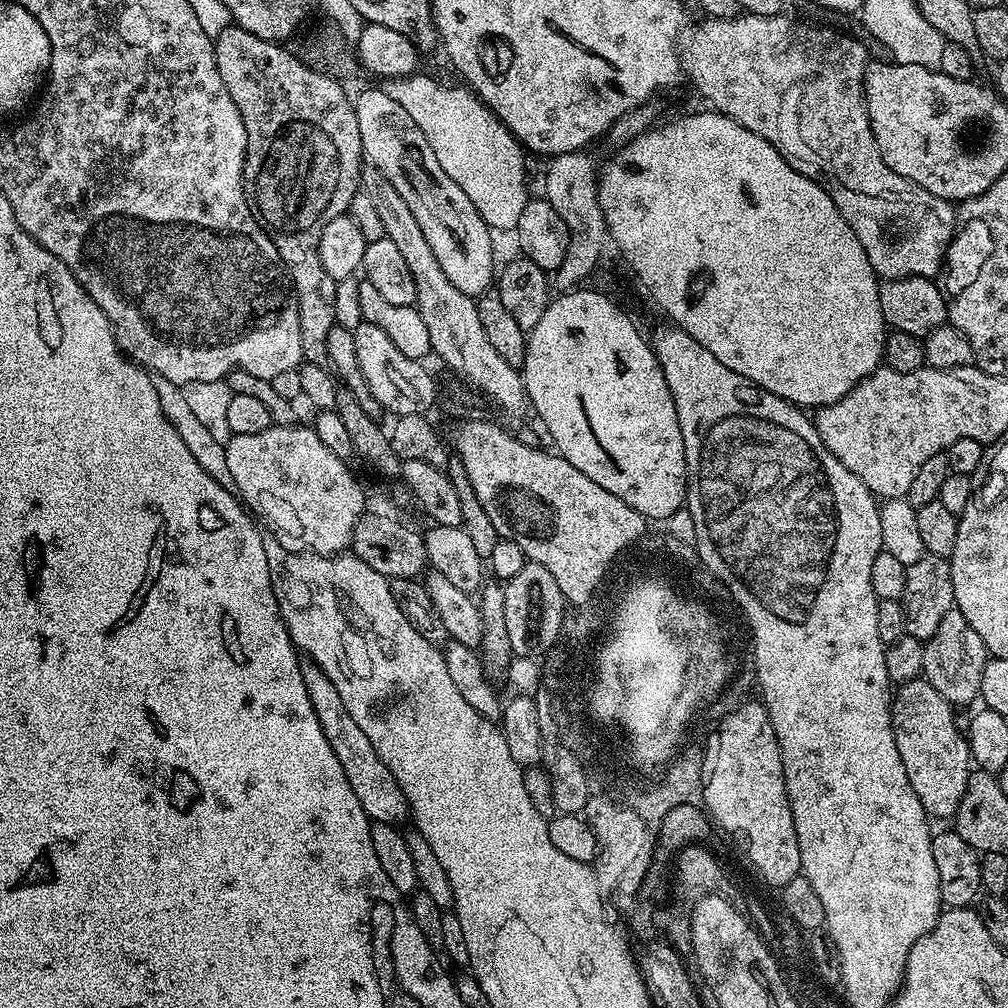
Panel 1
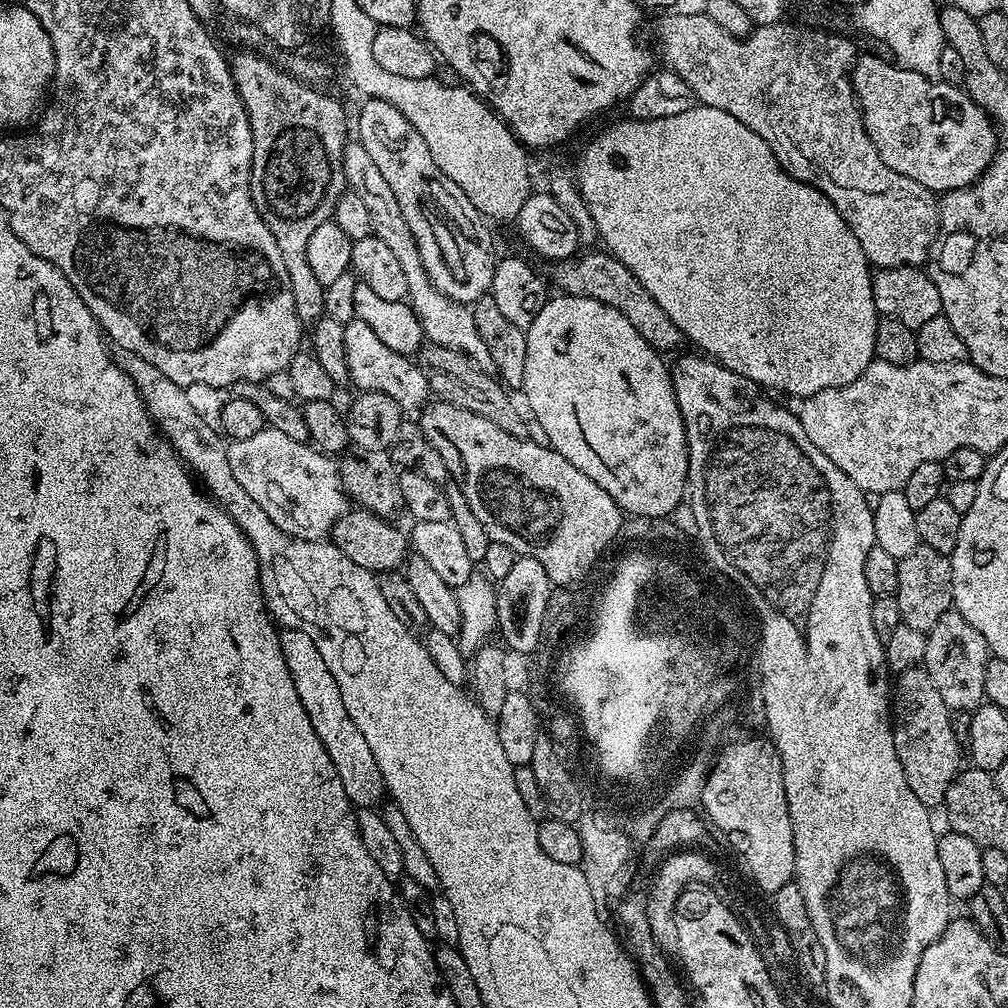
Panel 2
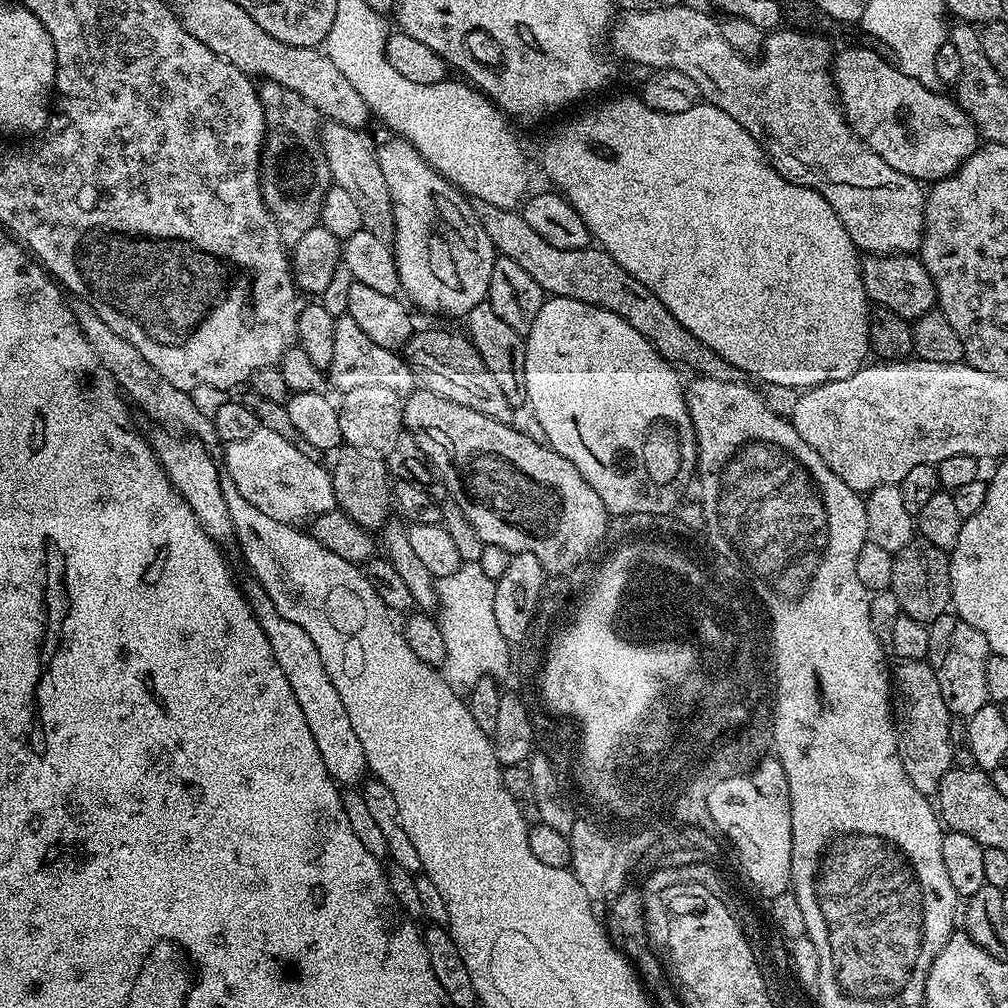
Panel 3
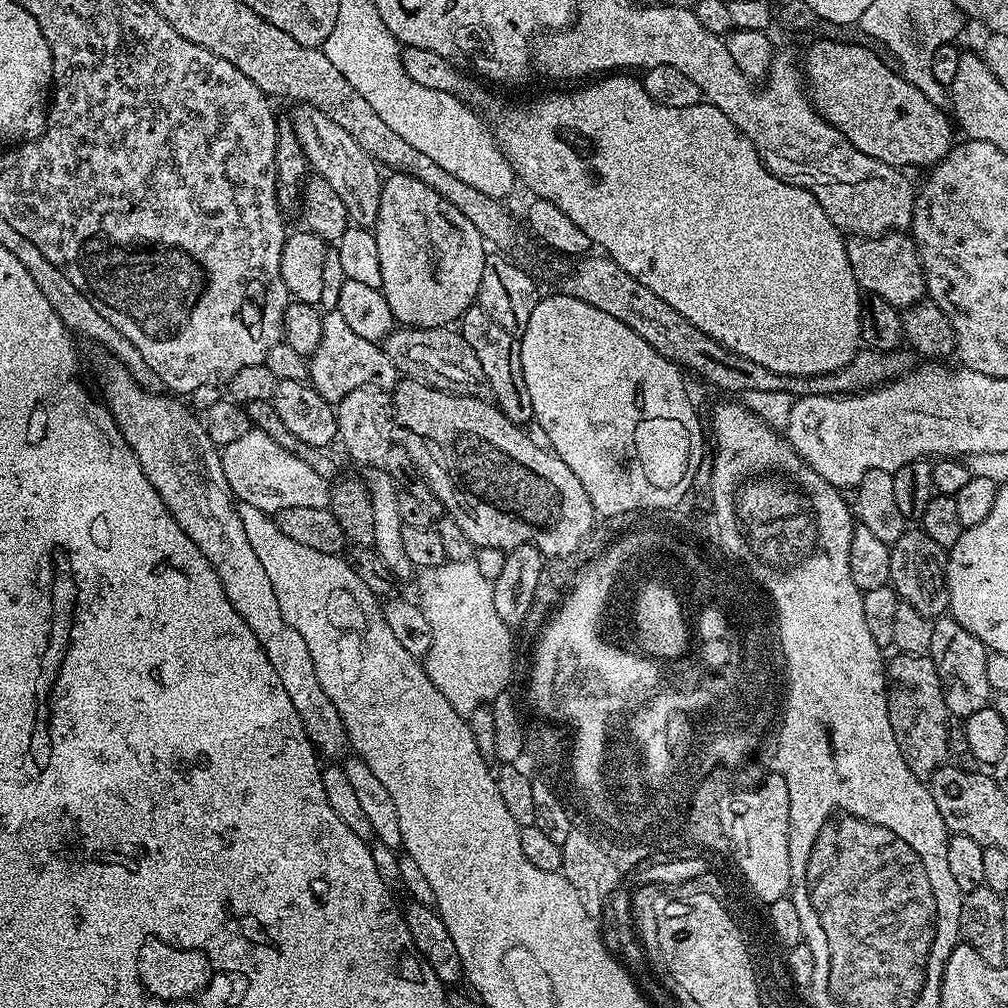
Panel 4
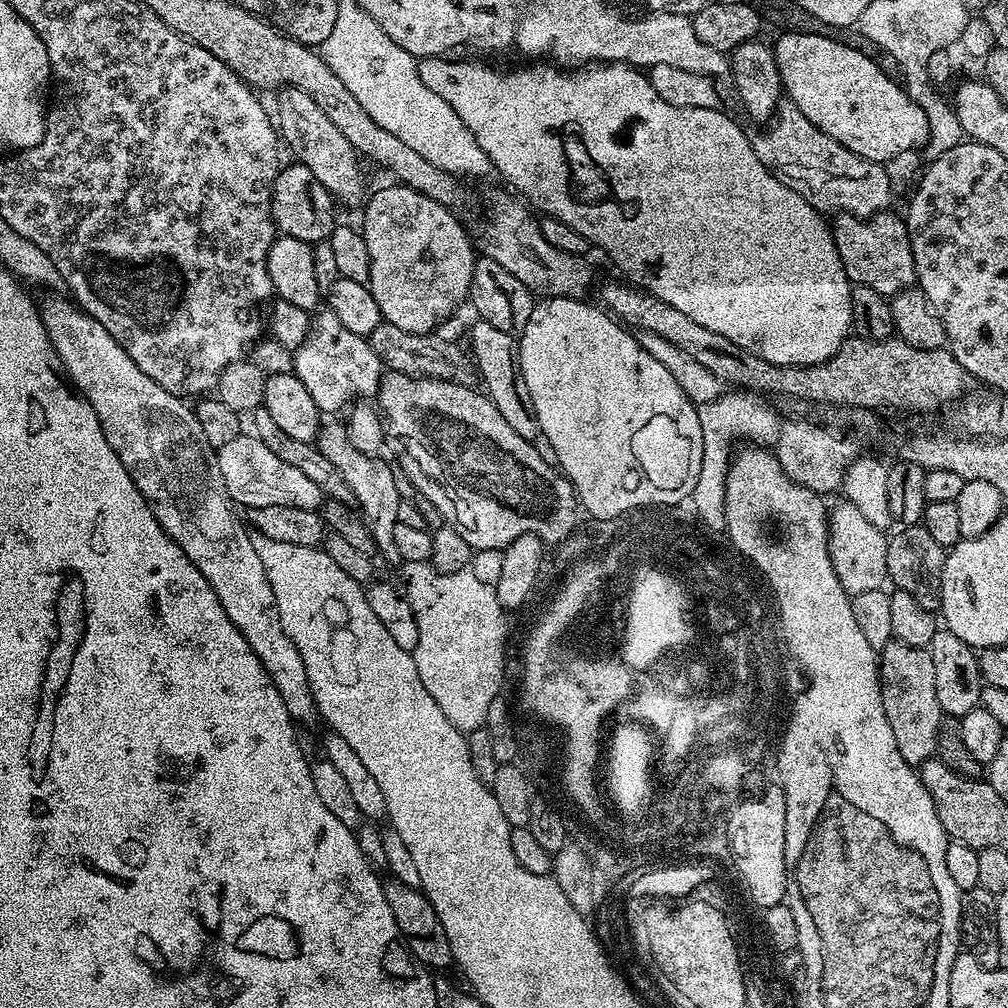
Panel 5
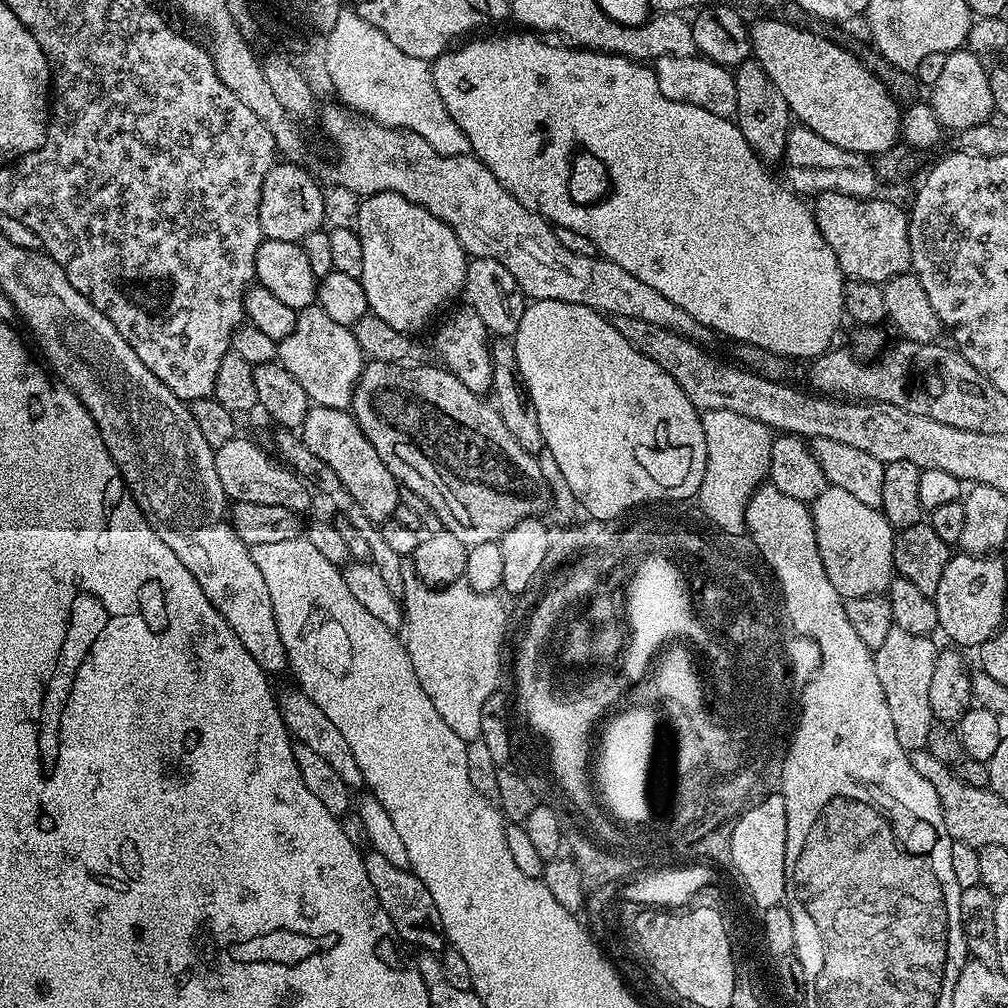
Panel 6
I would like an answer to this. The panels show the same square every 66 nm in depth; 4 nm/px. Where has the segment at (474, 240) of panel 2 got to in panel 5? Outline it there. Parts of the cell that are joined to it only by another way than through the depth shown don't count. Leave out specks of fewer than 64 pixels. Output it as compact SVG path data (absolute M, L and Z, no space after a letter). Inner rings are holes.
M399 182L393 188L380 188L367 197L363 205L364 224L362 231L366 250L370 250L370 274L367 286L378 302L382 320L393 323L401 330L414 334L435 333L439 324L469 299L470 282L474 278L474 266L478 259L473 237L460 225L460 216L455 211Z

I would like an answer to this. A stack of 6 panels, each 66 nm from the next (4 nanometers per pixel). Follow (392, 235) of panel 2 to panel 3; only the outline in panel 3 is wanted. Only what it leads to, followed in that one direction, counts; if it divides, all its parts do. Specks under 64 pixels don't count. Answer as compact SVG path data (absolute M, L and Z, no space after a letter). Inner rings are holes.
M331 122L323 125L320 147L324 149L324 157L328 163L328 173L332 175L332 184L346 190L354 202L358 202L358 210L362 212L364 229L374 238L391 241L392 233L392 195L388 192L386 178L382 178L382 166L378 166L373 145L364 141L363 131L347 128Z

